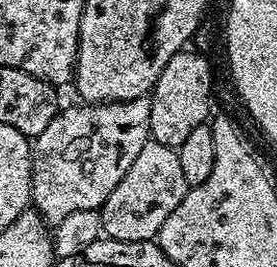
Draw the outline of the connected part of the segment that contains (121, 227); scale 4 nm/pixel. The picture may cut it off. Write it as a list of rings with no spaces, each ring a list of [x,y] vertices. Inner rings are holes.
[[[150,139],[139,151],[135,163],[127,175],[119,179],[119,187],[107,195],[99,210],[101,229],[110,241],[152,241],[157,232],[167,223],[167,215],[183,203],[190,191],[187,179],[183,179],[183,167],[179,164],[176,149],[163,147],[163,143]]]

